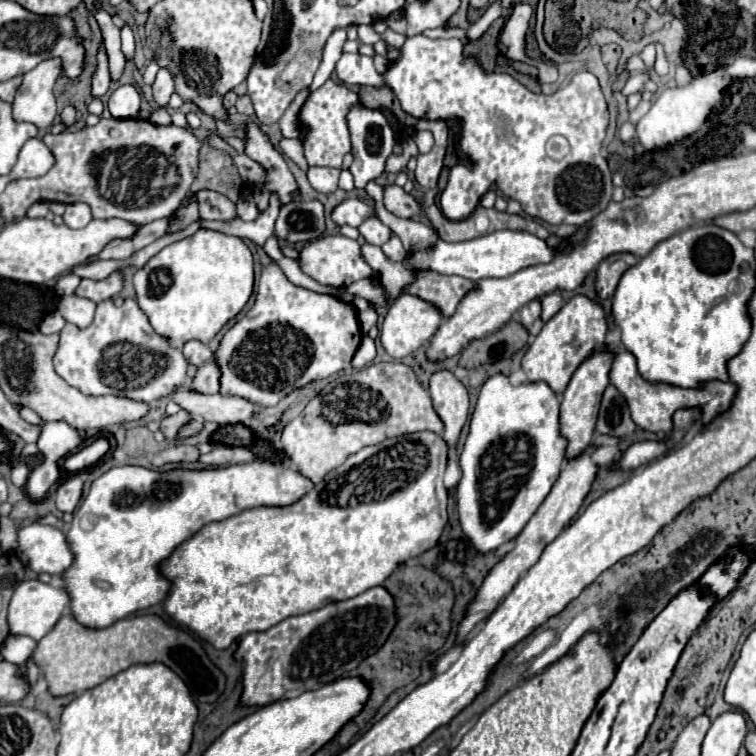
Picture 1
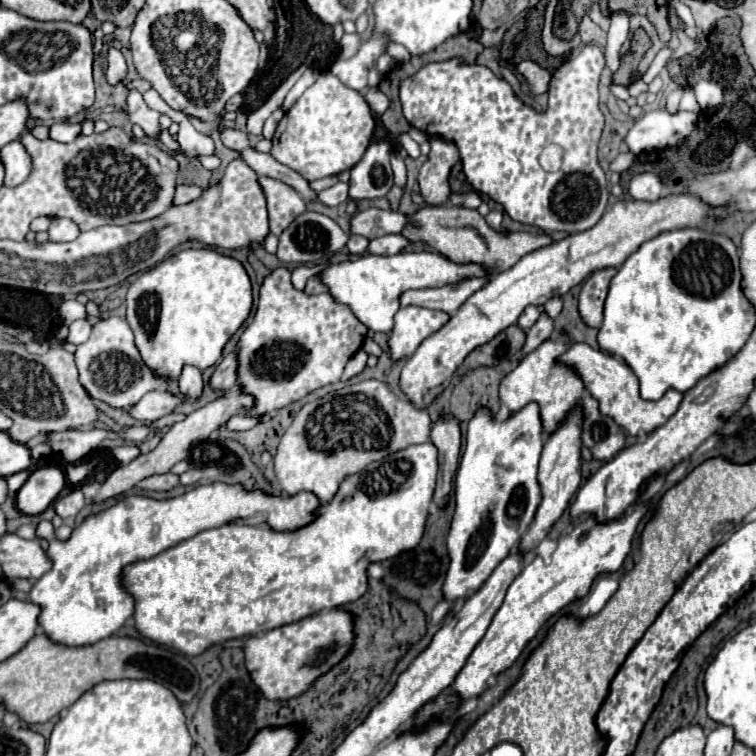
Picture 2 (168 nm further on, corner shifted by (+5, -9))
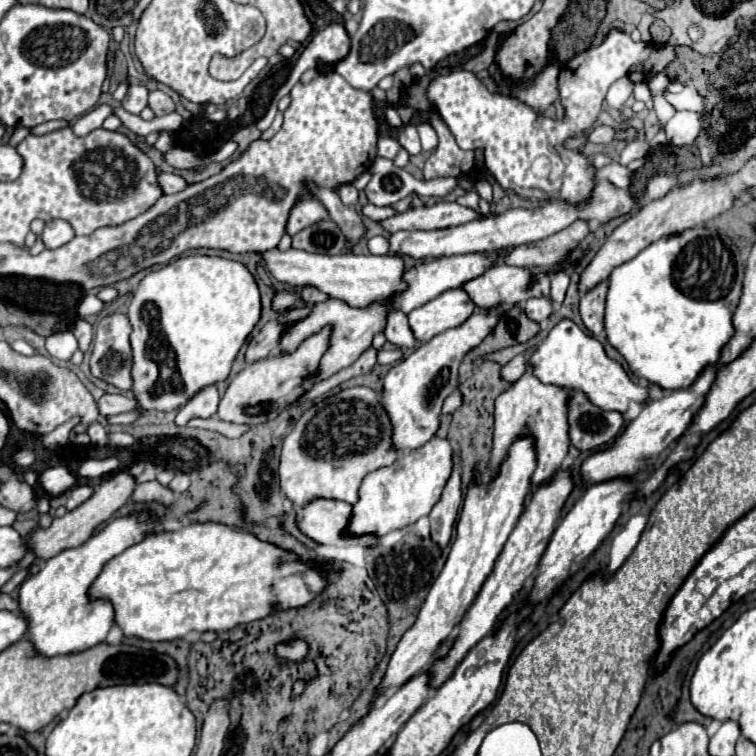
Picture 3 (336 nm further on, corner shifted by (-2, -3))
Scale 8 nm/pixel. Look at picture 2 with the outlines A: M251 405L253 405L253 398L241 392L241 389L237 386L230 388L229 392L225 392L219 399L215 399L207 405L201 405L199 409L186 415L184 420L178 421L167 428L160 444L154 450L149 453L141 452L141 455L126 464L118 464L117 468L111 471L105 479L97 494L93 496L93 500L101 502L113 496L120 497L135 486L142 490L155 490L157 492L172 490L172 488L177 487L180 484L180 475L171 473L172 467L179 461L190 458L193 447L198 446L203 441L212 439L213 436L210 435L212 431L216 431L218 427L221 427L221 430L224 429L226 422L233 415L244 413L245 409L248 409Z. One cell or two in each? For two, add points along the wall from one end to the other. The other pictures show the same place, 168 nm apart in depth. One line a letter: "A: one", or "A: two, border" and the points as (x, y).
A: two, border (169, 471), (146, 476), (137, 485)

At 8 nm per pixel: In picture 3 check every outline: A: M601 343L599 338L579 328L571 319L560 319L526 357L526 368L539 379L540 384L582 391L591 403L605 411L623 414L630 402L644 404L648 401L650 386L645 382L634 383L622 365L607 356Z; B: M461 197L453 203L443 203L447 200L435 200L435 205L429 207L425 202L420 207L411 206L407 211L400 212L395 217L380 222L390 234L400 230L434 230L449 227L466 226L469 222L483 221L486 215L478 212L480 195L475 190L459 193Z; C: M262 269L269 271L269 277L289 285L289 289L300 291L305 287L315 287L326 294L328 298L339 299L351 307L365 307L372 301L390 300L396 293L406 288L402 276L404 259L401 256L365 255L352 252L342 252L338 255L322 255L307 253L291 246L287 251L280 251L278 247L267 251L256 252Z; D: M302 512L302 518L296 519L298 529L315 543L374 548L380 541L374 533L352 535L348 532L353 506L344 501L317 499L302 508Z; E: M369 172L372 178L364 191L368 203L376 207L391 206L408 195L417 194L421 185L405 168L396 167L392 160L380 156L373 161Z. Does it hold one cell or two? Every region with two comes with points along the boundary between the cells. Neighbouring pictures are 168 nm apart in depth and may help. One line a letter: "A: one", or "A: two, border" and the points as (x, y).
A: one
B: two, border (456, 199), (459, 204), (473, 207), (477, 211)
C: one
D: one
E: one

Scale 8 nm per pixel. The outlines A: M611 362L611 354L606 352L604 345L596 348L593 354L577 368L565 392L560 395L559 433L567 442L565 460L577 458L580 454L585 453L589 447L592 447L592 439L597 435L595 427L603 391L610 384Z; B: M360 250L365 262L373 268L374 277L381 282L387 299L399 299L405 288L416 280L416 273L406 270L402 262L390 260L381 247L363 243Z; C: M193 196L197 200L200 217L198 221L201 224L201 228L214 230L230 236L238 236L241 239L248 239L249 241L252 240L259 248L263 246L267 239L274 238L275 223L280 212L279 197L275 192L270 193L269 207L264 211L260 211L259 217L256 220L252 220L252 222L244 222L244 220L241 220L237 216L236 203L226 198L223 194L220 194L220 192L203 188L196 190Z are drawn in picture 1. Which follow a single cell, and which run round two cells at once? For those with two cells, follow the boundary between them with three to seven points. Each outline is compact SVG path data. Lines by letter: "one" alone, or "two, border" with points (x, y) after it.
A: one
B: one
C: two, border (238, 217), (225, 220), (200, 219)

